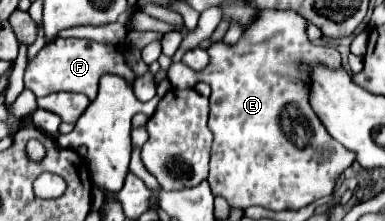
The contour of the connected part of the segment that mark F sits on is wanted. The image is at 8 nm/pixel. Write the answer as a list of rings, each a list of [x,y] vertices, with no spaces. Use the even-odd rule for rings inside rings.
[[[57,38],[55,42],[43,46],[35,58],[29,60],[25,68],[25,88],[35,96],[45,96],[61,90],[81,92],[93,102],[99,90],[99,78],[103,74],[117,74],[125,78],[129,84],[135,80],[135,72],[125,62],[125,46],[123,44],[103,44],[87,38]]]

